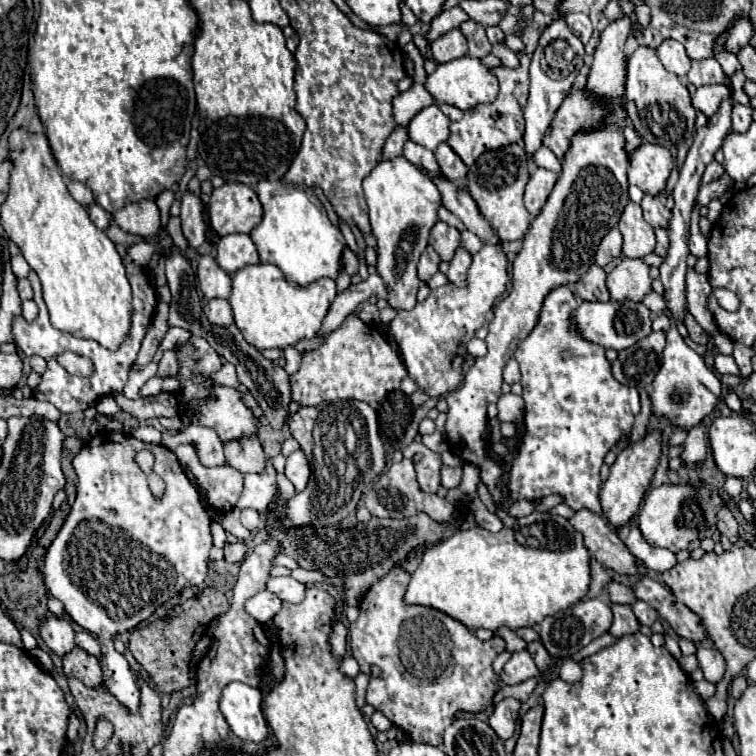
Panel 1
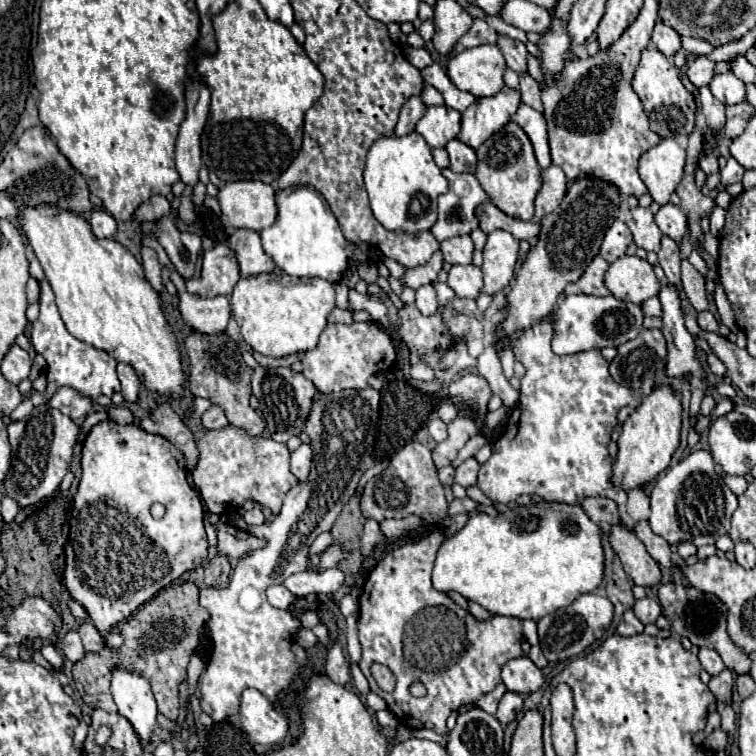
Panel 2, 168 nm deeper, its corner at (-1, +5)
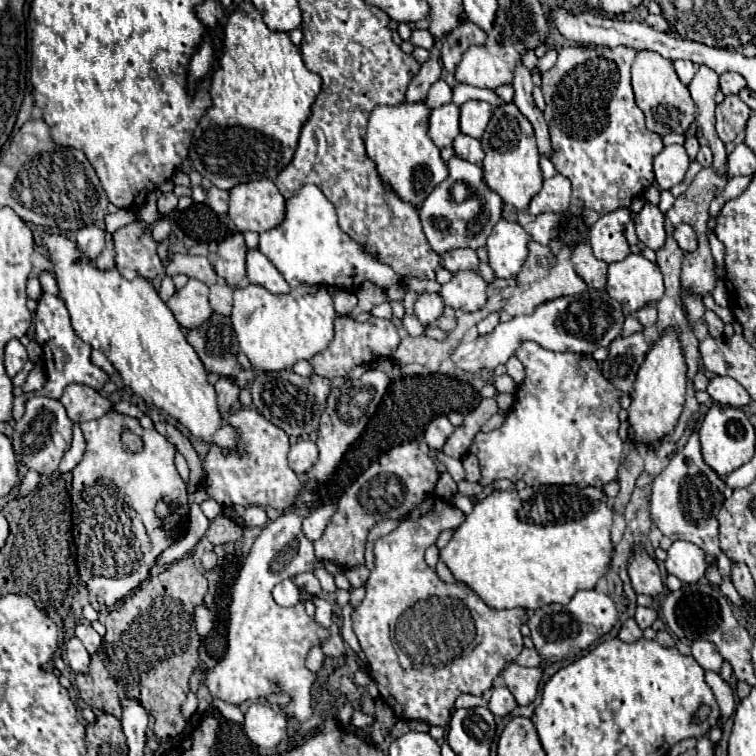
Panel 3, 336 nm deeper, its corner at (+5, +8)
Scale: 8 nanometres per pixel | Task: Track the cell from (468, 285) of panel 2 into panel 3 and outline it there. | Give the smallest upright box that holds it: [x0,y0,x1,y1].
[440,271,486,311]

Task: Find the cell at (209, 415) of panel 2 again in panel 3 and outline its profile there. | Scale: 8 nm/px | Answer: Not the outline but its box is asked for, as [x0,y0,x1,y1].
[214,377,240,413]

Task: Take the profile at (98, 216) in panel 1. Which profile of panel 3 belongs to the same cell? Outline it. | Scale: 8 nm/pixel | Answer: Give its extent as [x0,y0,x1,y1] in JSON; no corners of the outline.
[76,225,106,261]

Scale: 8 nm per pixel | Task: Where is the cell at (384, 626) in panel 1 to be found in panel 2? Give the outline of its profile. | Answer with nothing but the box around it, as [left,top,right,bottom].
[356,528,522,736]

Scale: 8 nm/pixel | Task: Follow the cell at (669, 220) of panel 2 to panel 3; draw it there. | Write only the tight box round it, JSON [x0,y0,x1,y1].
[674,223,698,253]

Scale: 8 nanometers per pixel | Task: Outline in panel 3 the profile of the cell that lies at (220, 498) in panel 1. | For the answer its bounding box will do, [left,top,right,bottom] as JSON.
[194,407,302,509]

